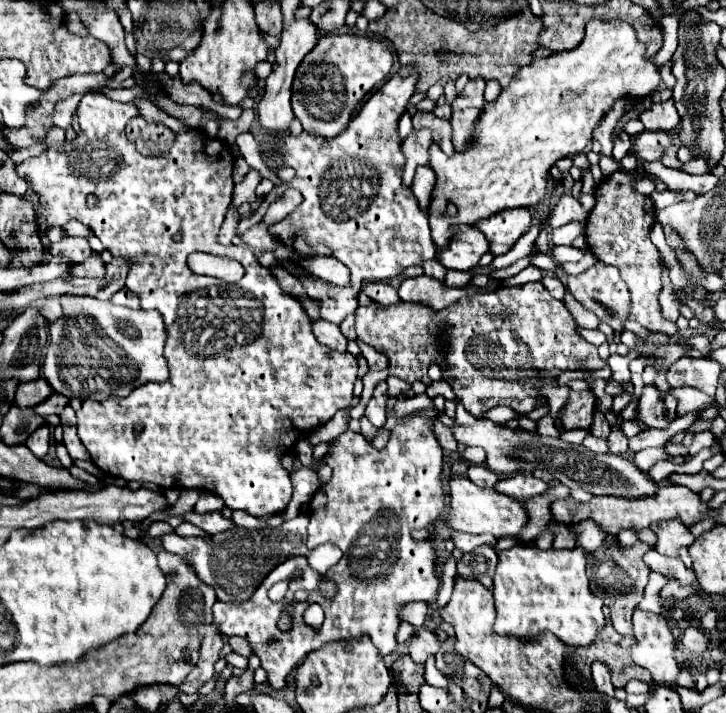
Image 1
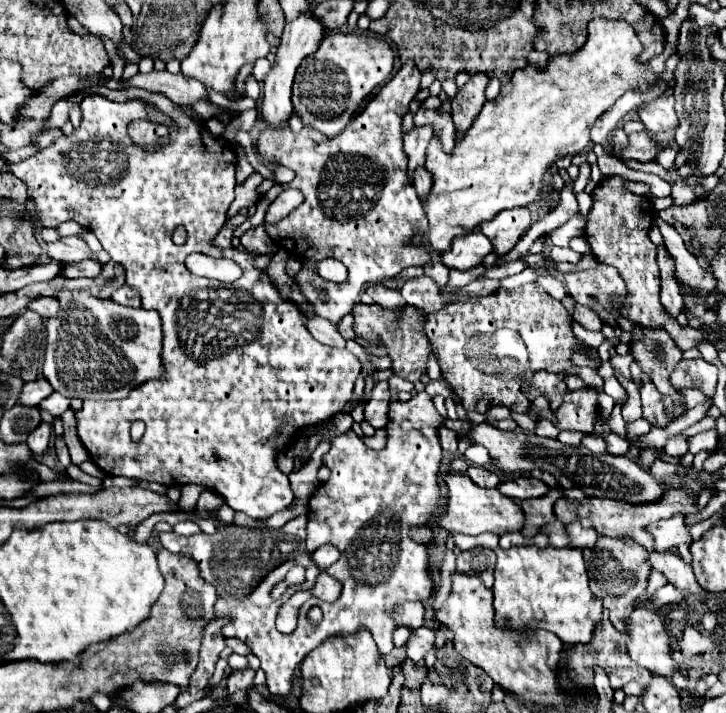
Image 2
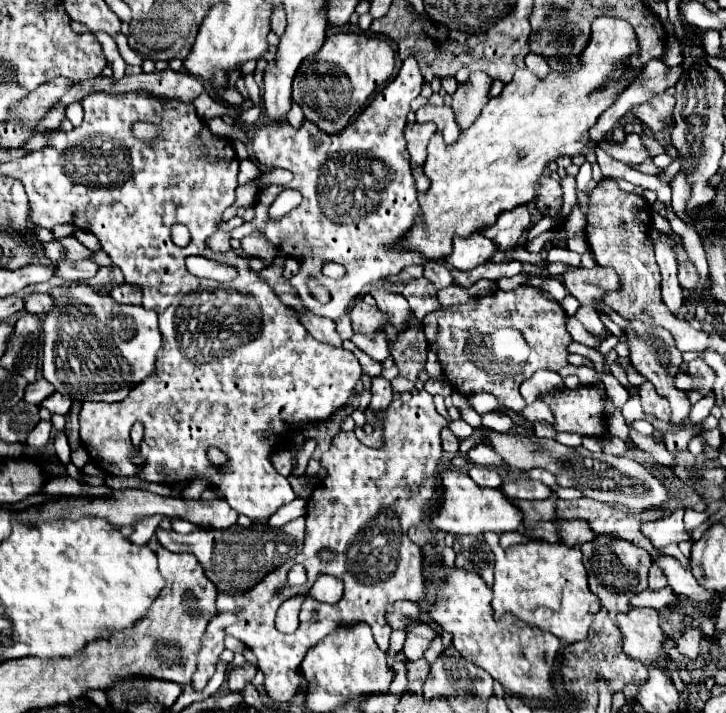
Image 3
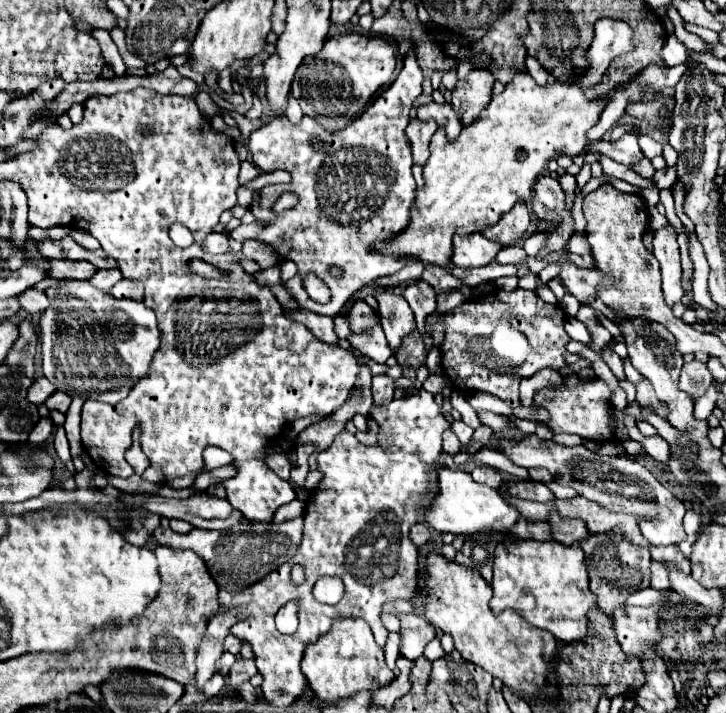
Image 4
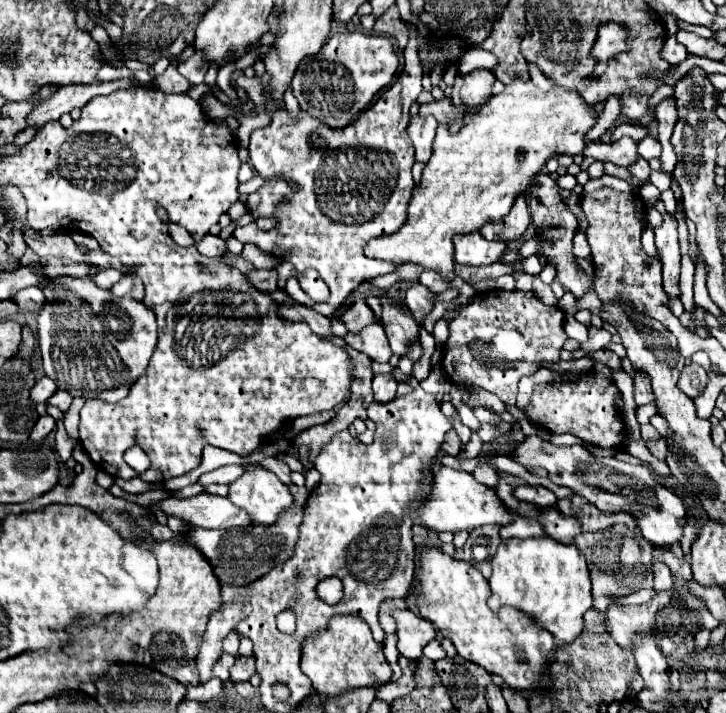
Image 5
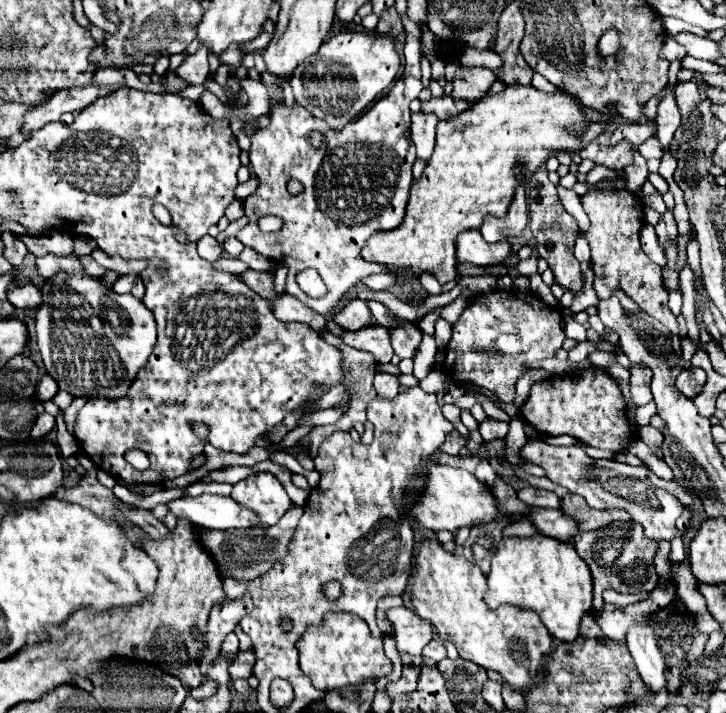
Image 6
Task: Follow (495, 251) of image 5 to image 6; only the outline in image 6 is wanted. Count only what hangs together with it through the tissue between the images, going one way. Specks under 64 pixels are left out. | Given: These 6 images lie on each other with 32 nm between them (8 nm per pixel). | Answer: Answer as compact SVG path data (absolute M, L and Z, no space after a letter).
M480 230L460 232L456 240L456 256L460 262L470 262L474 266L496 266L502 264L512 252L510 240L500 240L496 244L488 244Z

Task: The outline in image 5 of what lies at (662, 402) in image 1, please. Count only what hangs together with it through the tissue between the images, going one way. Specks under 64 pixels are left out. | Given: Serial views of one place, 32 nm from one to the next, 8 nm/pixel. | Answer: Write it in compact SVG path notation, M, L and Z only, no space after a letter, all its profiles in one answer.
M636 370L636 376L634 376L634 400L636 400L638 406L654 402L652 388L650 388L650 378L642 370Z

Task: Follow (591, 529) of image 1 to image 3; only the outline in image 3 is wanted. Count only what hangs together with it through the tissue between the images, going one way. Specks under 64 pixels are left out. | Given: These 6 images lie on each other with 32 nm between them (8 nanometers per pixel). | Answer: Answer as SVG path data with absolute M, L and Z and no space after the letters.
M556 518L556 524L558 524L558 538L568 544L568 546L578 546L578 544L584 544L584 542L590 542L596 534L588 528L588 522L586 520L558 520Z

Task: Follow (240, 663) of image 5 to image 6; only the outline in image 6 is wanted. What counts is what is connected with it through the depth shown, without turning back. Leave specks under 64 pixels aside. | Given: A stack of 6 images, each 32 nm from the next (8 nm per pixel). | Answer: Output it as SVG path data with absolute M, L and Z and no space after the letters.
M238 650L230 662L230 676L232 678L250 678L254 668L254 652L252 650Z

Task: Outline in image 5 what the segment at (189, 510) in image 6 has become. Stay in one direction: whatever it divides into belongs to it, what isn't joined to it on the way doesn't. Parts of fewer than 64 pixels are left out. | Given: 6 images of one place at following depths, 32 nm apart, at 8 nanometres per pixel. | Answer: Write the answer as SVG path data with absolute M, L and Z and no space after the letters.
M200 494L194 498L170 498L158 504L168 516L176 516L190 526L200 528L246 528L254 524L252 516L246 510L240 510L230 498L214 496L214 494Z

